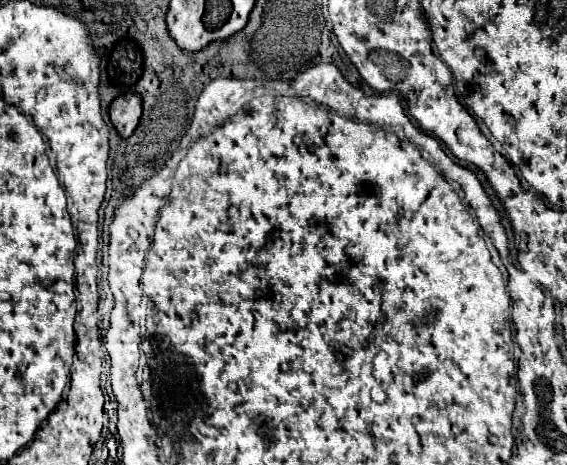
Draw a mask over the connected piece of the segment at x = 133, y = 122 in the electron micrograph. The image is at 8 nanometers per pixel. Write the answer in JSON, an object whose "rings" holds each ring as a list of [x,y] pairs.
{"rings":[[[124,93],[116,97],[110,105],[110,119],[120,137],[130,137],[138,127],[142,115],[142,99],[136,93]]]}

